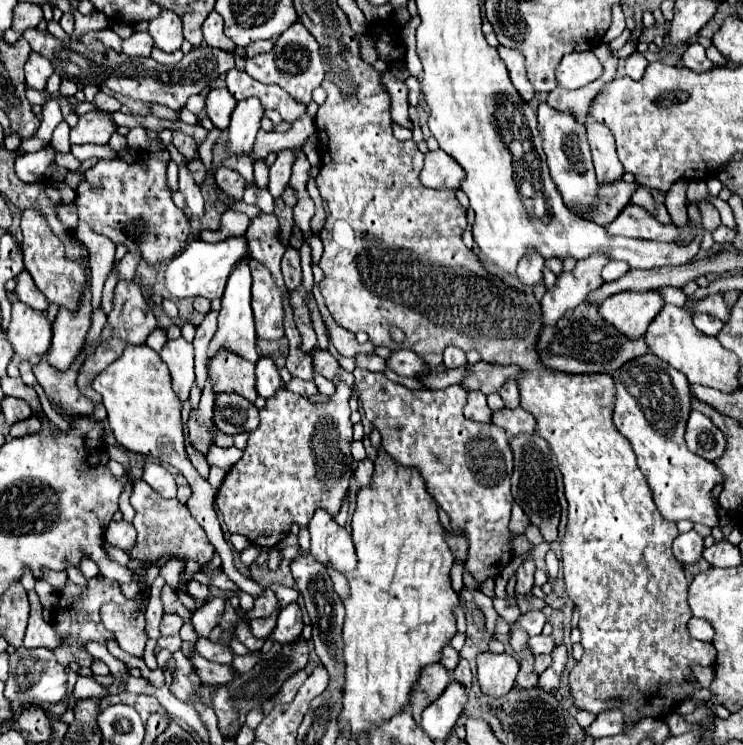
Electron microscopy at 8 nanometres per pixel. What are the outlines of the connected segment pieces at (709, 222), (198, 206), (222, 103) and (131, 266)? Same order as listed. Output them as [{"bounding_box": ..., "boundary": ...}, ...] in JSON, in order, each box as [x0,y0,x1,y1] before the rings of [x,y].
[{"bounding_box":[698,201,722,231],"boundary":[[[702,201],[702,203],[698,203],[698,209],[700,209],[700,213],[702,213],[702,227],[704,227],[704,229],[714,231],[714,229],[718,229],[718,227],[722,225],[720,215],[718,215],[718,211],[716,211],[714,205]]]},{"bounding_box":[178,167,204,217],"boundary":[[[180,167],[180,179],[178,179],[178,191],[186,199],[186,207],[192,213],[192,217],[204,217],[204,199],[200,193],[200,187],[192,183],[192,177],[188,175],[186,167]]]},{"bounding_box":[206,89,236,129],"boundary":[[[210,89],[206,97],[206,113],[214,127],[226,129],[230,123],[230,113],[236,107],[236,99],[228,89]]]},{"bounding_box":[114,255,140,281],"boundary":[[[126,255],[122,261],[118,261],[118,263],[114,265],[114,271],[118,273],[118,279],[132,281],[132,279],[134,279],[134,271],[136,271],[138,261],[140,261],[140,259],[136,259],[136,255]]]}]

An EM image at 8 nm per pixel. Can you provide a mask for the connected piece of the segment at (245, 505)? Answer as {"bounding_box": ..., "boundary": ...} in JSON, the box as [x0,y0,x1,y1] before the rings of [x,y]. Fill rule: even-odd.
{"bounding_box":[216,381,352,547],"boundary":[[[338,381],[336,393],[326,403],[308,403],[286,389],[280,389],[278,395],[266,401],[260,409],[258,429],[250,433],[242,459],[228,471],[216,495],[216,505],[230,533],[246,535],[252,539],[250,543],[260,547],[274,547],[288,535],[292,523],[306,527],[316,507],[324,507],[326,511],[332,511],[332,515],[338,515],[352,475],[352,421],[348,399],[350,387],[344,381]]]}

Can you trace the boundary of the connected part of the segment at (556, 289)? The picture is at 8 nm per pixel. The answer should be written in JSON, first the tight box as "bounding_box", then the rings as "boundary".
{"bounding_box":[542,255,608,327],"boundary":[[[592,255],[592,259],[582,259],[570,273],[562,273],[558,283],[546,291],[542,299],[542,325],[554,327],[566,311],[574,309],[584,301],[588,291],[602,285],[600,267],[608,263],[606,255]]]}

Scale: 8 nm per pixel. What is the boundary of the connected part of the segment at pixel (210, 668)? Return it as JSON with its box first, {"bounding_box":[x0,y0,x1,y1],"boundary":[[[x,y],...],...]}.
{"bounding_box":[182,641,234,685],"boundary":[[[188,641],[182,643],[182,653],[190,659],[190,663],[194,665],[196,669],[196,675],[202,679],[202,683],[216,683],[216,685],[222,685],[222,683],[228,683],[228,679],[234,679],[234,671],[230,665],[220,665],[220,663],[212,663],[208,659],[204,659],[196,647]]]}

